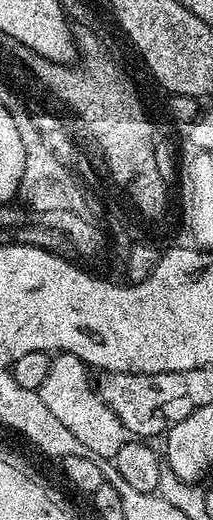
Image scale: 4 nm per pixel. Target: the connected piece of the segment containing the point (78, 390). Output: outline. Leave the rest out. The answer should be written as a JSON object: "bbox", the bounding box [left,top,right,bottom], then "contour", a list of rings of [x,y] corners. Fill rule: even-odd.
{"bbox":[38,353,129,461],"contour":[[[59,353],[52,358],[49,375],[45,377],[45,381],[40,385],[38,393],[42,401],[45,401],[46,408],[50,410],[85,445],[87,449],[91,450],[94,458],[99,461],[114,460],[117,449],[121,449],[121,445],[128,442],[129,436],[127,431],[121,425],[121,421],[113,413],[113,409],[107,407],[107,402],[99,396],[98,390],[93,386],[93,379],[91,383],[92,372],[89,370],[87,364],[83,363],[76,355],[69,355],[66,353]]]}

